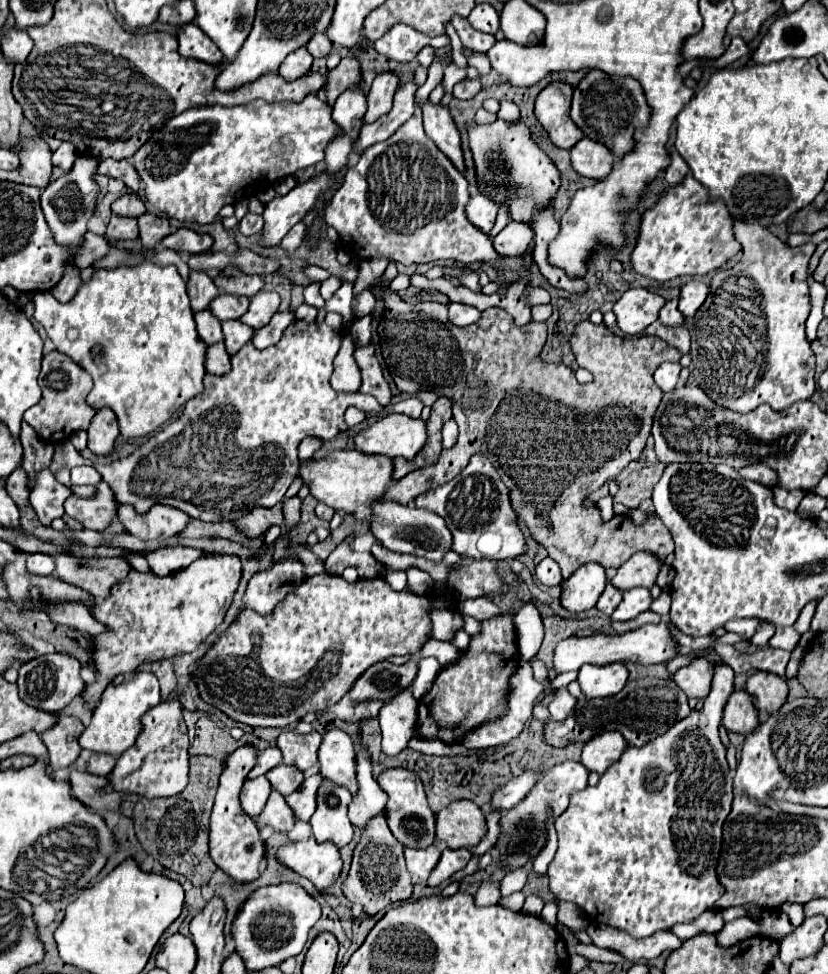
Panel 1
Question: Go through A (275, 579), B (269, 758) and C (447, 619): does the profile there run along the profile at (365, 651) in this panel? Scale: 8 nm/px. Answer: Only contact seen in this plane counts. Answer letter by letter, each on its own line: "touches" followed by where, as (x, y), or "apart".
A: touches (277, 603)
B: apart
C: touches (430, 618)

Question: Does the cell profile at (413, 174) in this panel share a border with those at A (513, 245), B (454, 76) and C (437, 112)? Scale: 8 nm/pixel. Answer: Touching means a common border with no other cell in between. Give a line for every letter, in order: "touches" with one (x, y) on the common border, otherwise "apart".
A: touches (495, 249)
B: touches (444, 72)
C: touches (435, 143)

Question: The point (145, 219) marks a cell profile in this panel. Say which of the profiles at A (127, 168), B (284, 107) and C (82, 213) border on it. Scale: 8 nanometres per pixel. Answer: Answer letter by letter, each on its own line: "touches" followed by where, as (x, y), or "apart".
A: apart
B: touches (161, 213)
C: apart

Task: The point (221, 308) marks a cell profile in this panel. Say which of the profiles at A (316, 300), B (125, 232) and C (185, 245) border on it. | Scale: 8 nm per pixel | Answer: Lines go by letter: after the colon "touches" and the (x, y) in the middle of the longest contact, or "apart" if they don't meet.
A: apart
B: apart
C: apart

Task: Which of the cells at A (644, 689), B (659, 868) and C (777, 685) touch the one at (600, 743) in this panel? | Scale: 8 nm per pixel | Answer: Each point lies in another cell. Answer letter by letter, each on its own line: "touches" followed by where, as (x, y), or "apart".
A: touches (609, 731)
B: touches (616, 761)
C: apart

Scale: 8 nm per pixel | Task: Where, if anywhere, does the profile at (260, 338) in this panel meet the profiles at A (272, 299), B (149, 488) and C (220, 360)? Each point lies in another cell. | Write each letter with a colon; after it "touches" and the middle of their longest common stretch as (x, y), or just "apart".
A: touches (267, 323)
B: touches (276, 342)
C: apart

